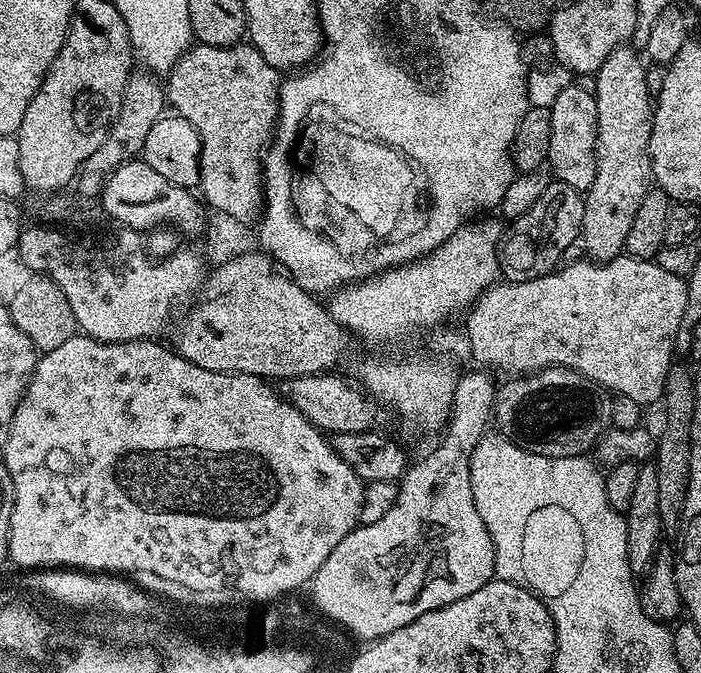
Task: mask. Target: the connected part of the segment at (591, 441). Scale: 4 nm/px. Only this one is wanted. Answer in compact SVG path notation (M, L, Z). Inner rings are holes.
M544 368L541 372L530 372L527 376L517 376L507 381L509 384L499 389L494 409L494 424L499 435L513 440L519 448L530 450L550 458L570 458L588 456L610 427L610 396L593 380L587 380L569 368Z

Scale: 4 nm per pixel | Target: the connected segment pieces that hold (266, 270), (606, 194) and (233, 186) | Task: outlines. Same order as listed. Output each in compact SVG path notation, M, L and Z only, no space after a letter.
M251 250L225 264L215 265L207 273L198 299L183 313L175 351L194 362L194 366L202 366L202 370L250 374L272 382L292 380L296 376L319 376L335 369L332 367L343 358L350 333L316 300L319 299L313 293L298 286L292 273L275 255Z
M621 46L613 50L602 66L594 73L596 88L594 95L598 106L598 134L596 135L596 173L594 182L584 196L584 227L582 244L593 261L613 260L625 251L626 234L634 223L634 214L642 206L642 198L652 187L652 159L650 158L650 134L652 133L652 113L654 96L648 93L648 76L644 73L645 61L641 53L631 46Z
M241 42L234 46L210 46L209 44L197 43L188 49L180 61L172 67L172 71L166 76L166 100L170 105L171 111L175 115L186 118L186 122L190 122L190 126L194 126L194 130L198 130L198 138L200 139L200 182L198 185L199 195L204 195L203 203L209 204L209 209L222 211L230 214L231 217L240 219L245 222L252 222L252 219L259 217L262 212L262 205L266 200L266 181L262 171L262 157L265 155L266 149L271 145L274 139L274 133L278 127L280 119L280 85L282 83L281 73L274 66L270 66L270 62L266 62L266 58L262 58L262 54L257 48L253 48L251 43Z

